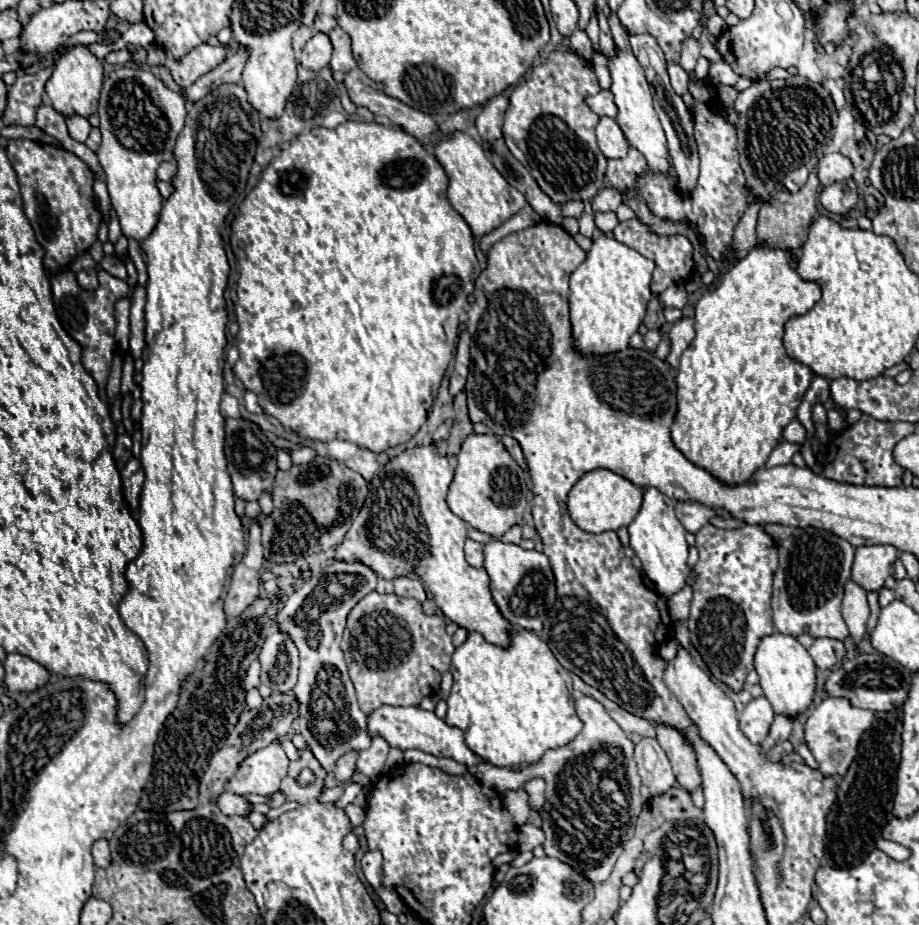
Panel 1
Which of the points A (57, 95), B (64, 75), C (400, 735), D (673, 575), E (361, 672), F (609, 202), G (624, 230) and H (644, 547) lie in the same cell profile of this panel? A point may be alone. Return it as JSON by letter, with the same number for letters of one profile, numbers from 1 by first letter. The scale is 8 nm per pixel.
{"A":1,"B":1,"C":2,"D":3,"E":4,"F":5,"G":6,"H":3}

